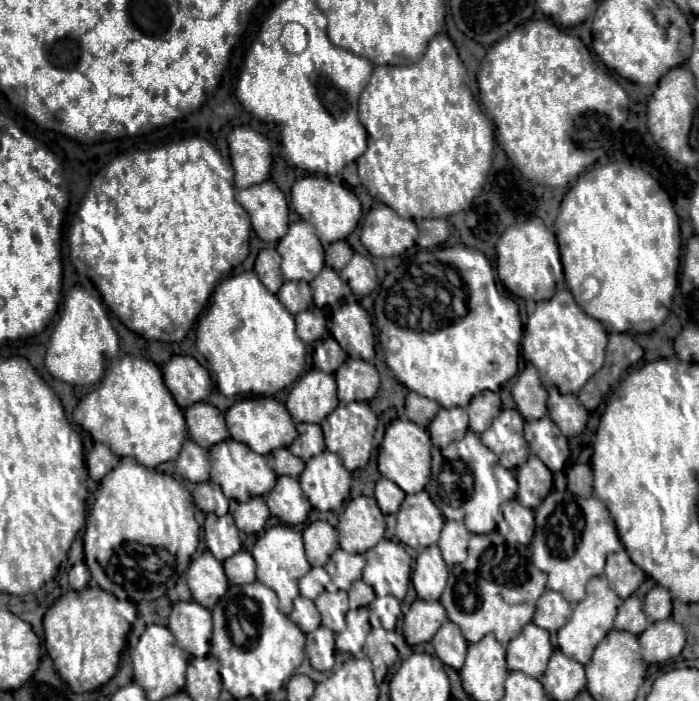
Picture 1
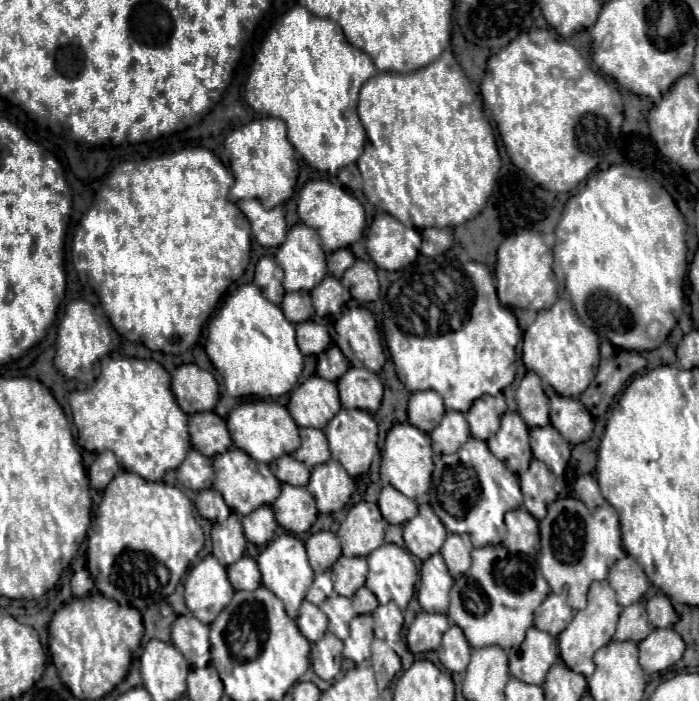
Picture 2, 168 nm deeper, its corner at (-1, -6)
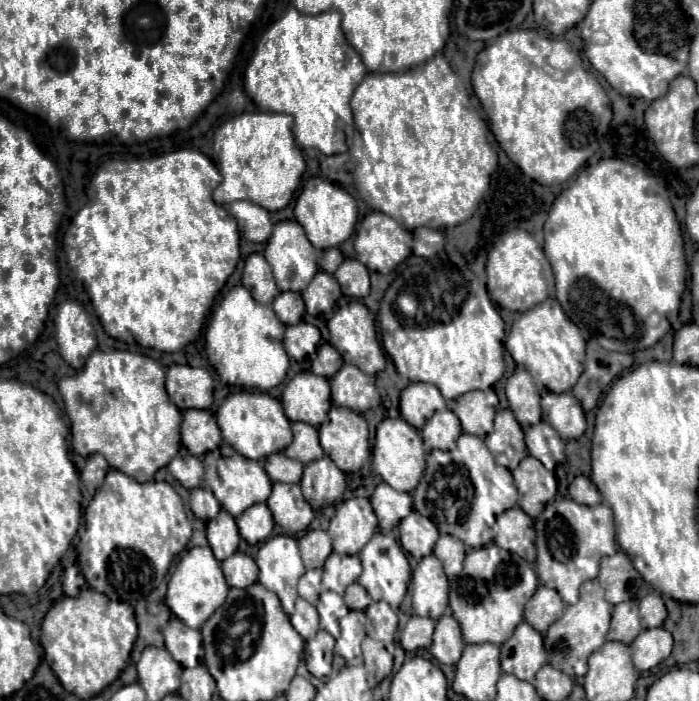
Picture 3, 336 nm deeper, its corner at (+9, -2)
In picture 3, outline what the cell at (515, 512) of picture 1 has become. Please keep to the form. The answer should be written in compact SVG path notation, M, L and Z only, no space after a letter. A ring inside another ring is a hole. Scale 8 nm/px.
M514 506L498 514L496 522L498 522L498 534L494 542L512 554L518 554L520 558L534 562L536 560L534 520L522 508Z

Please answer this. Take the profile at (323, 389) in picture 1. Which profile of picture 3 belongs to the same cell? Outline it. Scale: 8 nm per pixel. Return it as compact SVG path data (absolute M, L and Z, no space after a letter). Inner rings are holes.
M312 372L296 374L284 388L282 408L290 422L306 422L318 428L332 408L328 378Z

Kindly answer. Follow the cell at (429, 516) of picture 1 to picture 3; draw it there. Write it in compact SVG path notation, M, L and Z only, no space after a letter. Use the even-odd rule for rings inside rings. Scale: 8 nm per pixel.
M412 510L400 522L400 544L406 552L412 554L412 558L420 560L432 554L436 540L438 540L438 528L434 526L432 520L420 516L420 512Z

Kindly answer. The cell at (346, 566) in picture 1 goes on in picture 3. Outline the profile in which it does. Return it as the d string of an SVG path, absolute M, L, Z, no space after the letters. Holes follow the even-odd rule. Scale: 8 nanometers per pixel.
M330 554L326 564L324 564L324 576L322 576L322 586L326 590L332 590L336 594L344 594L346 586L358 580L362 572L362 564L358 556L340 556L340 554Z

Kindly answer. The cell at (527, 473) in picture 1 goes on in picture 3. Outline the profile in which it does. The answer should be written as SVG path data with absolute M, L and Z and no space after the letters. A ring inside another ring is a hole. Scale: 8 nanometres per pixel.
M526 456L512 476L520 492L518 506L530 518L536 518L544 510L546 502L554 500L557 493L555 472L547 470L534 456Z

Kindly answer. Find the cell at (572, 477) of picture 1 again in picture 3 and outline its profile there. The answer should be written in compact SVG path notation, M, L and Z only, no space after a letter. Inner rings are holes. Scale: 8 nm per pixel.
M576 476L568 486L568 494L574 502L586 504L586 506L594 506L594 504L602 502L598 488L592 484L592 480L588 476Z

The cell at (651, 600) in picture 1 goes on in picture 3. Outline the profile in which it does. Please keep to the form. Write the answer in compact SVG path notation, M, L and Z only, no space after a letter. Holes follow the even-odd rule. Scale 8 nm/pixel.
M652 592L652 594L646 594L640 600L640 620L642 620L642 628L662 626L664 620L666 620L666 616L668 616L668 612L666 612L666 606L664 606L660 594Z

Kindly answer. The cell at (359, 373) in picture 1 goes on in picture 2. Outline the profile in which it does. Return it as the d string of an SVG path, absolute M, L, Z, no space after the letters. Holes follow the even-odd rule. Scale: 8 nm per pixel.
M350 368L336 384L344 408L360 408L372 414L380 408L384 384L378 374L366 368Z

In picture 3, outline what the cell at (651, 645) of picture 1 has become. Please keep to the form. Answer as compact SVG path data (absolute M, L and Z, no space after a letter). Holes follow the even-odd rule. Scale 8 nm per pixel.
M648 628L642 630L640 636L632 642L632 660L638 670L650 670L662 660L666 660L672 652L672 634L664 628Z

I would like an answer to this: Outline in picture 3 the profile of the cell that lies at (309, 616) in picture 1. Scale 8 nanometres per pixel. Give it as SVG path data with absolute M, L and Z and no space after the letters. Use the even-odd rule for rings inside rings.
M304 598L296 600L296 612L290 616L290 622L296 628L296 632L306 640L318 632L318 612Z

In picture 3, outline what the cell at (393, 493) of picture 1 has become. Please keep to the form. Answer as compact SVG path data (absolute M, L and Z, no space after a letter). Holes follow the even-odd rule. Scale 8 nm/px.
M380 482L370 496L370 504L378 516L380 528L390 530L398 526L398 522L412 512L412 496L406 492L398 492L386 482Z

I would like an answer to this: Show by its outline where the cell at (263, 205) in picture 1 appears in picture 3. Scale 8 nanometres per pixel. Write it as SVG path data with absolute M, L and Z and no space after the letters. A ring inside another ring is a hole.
M248 200L232 202L228 206L230 214L238 222L240 234L250 242L266 242L272 234L272 220L266 208L260 208L258 204L252 204Z

